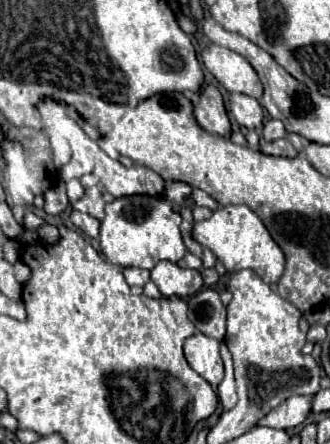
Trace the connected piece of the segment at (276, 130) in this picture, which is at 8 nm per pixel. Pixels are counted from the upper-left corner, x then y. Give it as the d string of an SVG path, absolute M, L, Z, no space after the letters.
M269 120L269 122L265 122L265 126L263 126L263 138L267 140L267 142L273 142L273 140L279 140L279 138L283 138L287 132L285 132L285 126L283 126L283 122L279 122L279 120Z

